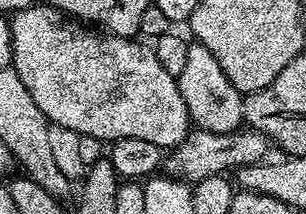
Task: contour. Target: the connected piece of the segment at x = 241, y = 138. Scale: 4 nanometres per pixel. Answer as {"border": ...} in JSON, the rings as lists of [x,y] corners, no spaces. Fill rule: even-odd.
{"border":[[[191,129],[187,132],[187,138],[166,152],[165,171],[167,167],[166,174],[170,178],[194,185],[211,175],[223,175],[241,167],[254,167],[264,162],[268,158],[267,147],[269,148],[269,140],[260,131],[240,129],[229,133],[209,133]]]}

